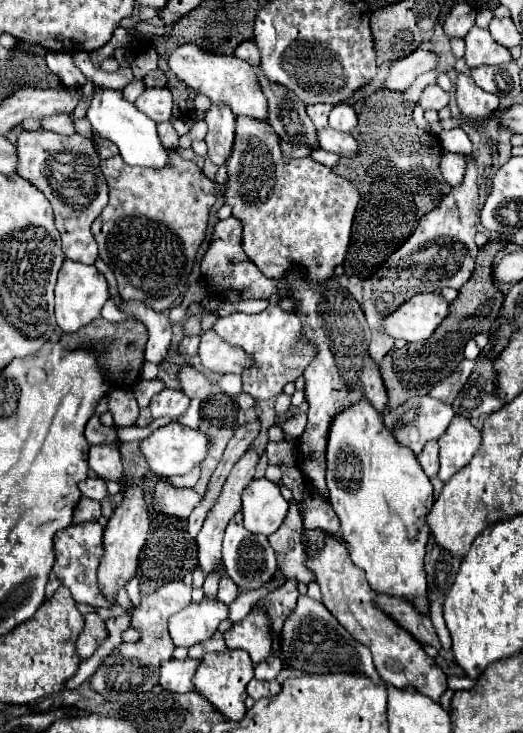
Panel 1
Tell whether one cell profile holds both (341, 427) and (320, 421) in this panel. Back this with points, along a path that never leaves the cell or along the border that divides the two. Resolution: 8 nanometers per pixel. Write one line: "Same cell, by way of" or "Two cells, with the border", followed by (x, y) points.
Two cells, with the border (326, 480), (327, 437), (329, 436), (330, 426), (334, 422), (334, 418), (341, 412), (341, 409), (349, 408), (359, 401), (367, 400), (382, 415)

